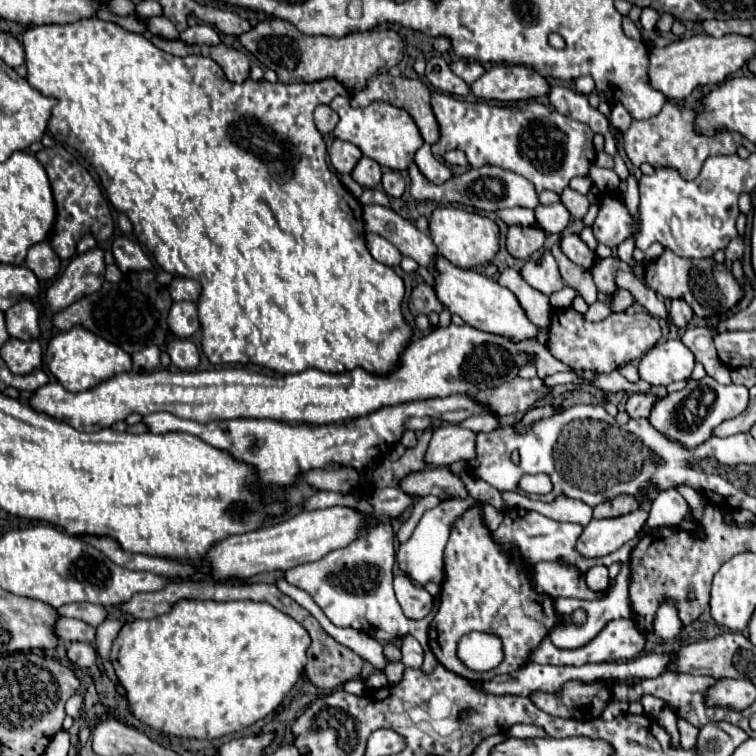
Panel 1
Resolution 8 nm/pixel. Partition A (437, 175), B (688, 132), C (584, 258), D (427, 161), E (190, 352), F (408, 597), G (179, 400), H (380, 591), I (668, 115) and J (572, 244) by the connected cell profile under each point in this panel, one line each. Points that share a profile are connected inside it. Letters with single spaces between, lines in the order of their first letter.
A D
B I
C J
E
F
G
H

